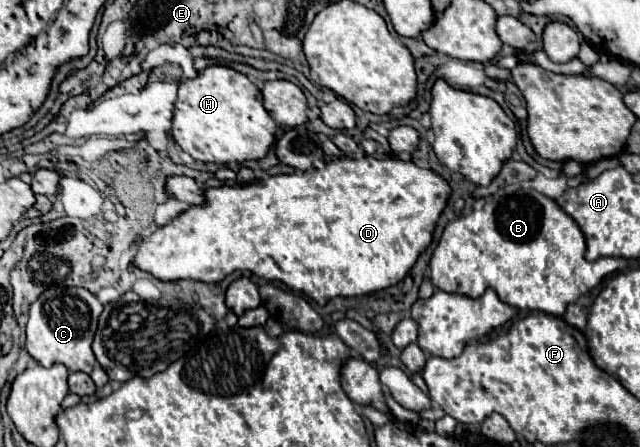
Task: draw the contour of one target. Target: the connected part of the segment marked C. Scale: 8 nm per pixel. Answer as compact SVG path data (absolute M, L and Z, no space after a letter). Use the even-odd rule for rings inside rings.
M52 287L50 291L44 291L30 307L30 317L26 325L26 349L28 353L42 365L52 367L54 363L62 363L68 367L68 371L84 371L92 373L96 365L96 357L92 353L92 341L98 327L98 317L102 313L102 303L86 289L80 287Z

